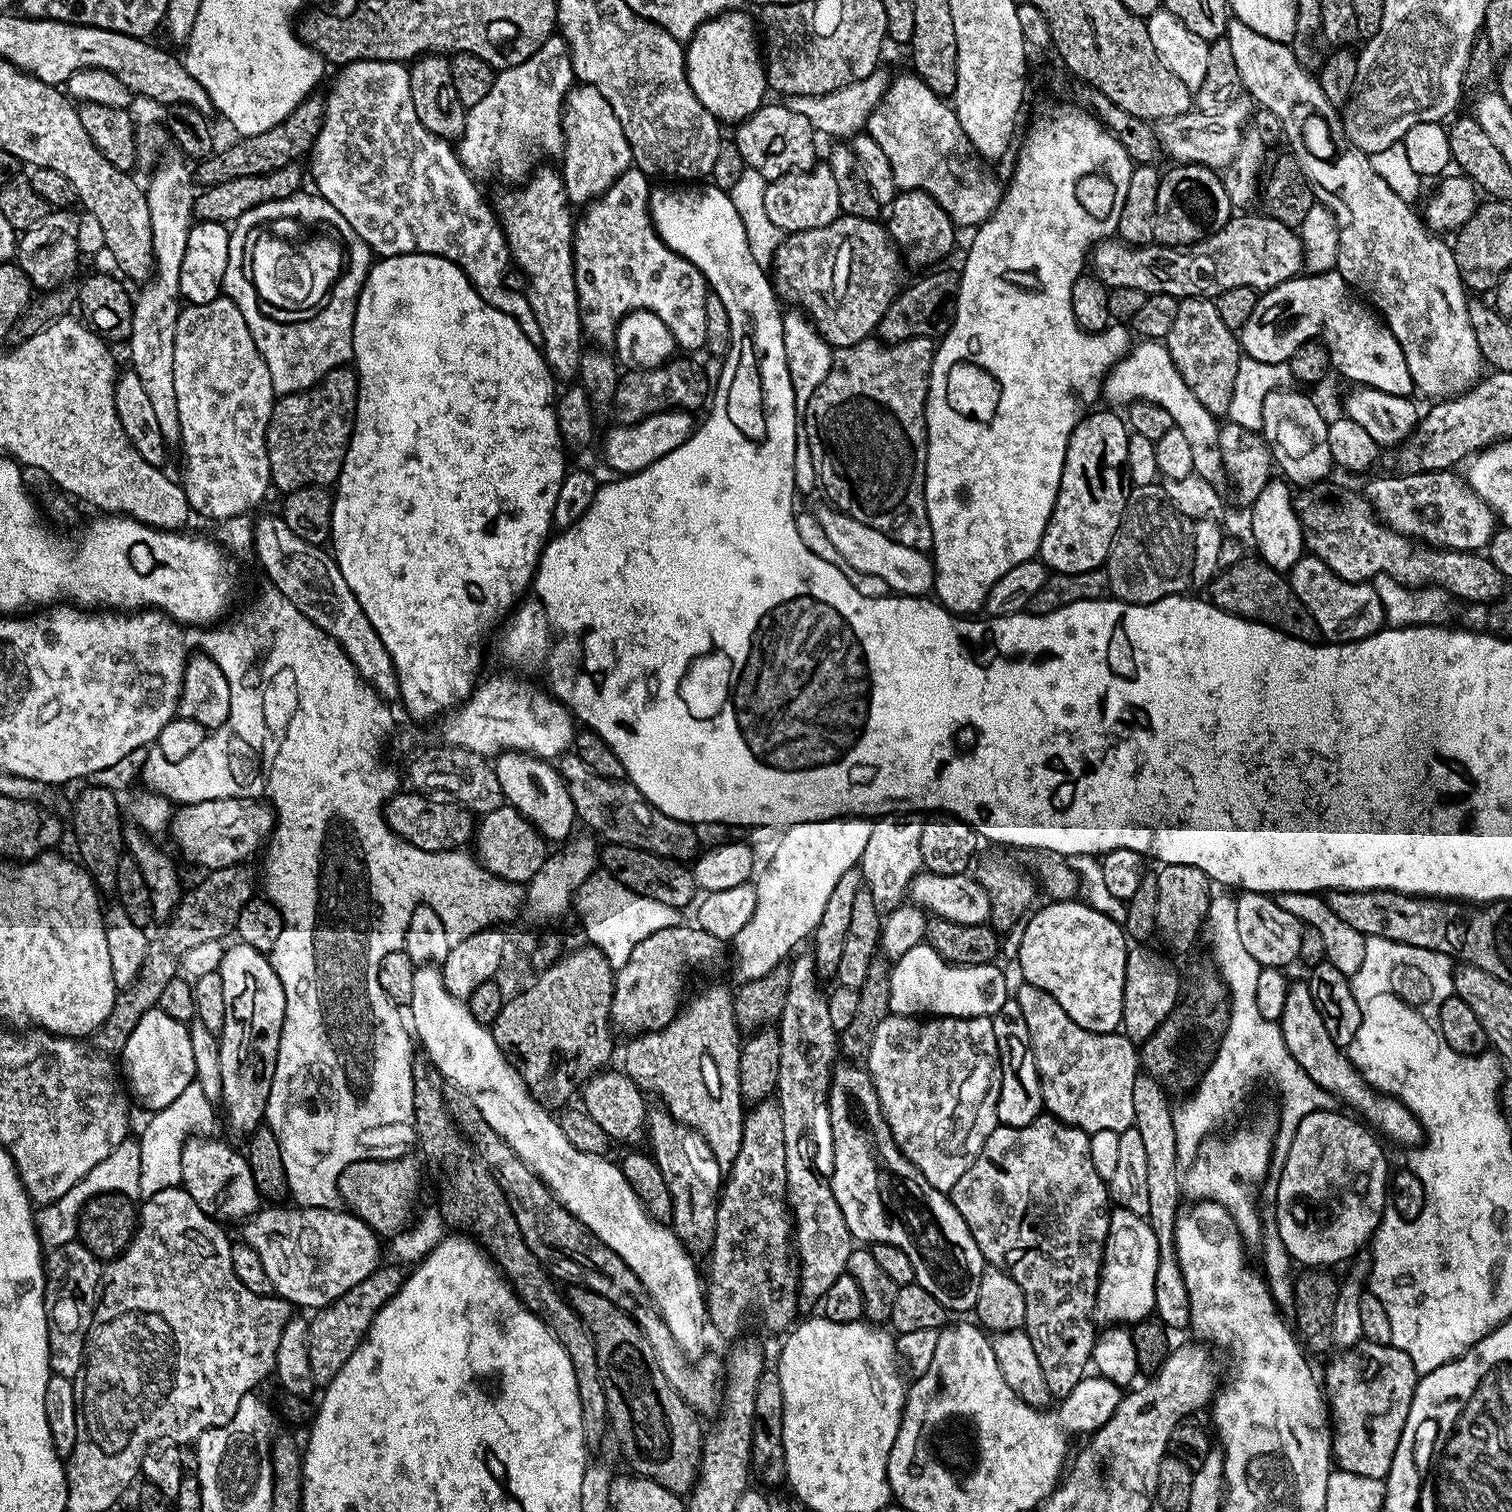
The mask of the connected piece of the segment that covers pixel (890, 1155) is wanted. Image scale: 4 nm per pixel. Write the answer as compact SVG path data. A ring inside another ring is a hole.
M856 1062L843 1063L834 1066L827 1094L826 1116L828 1112L832 1136L832 1172L829 1181L853 1241L868 1246L898 1246L898 1250L910 1258L910 1266L914 1266L915 1283L930 1290L930 1294L934 1294L934 1298L938 1298L938 1302L942 1302L949 1313L971 1313L978 1302L978 1282L982 1282L986 1267L984 1255L978 1250L978 1242L974 1242L962 1214L958 1214L951 1199L945 1193L934 1190L934 1186L930 1186L924 1175L900 1152L882 1114L876 1087L872 1085L872 1075L867 1067Z

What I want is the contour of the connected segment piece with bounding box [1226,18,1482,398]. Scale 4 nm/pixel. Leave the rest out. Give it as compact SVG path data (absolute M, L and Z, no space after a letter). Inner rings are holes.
M1235 18L1229 19L1226 37L1241 75L1243 91L1259 107L1270 110L1270 114L1278 114L1278 122L1282 122L1284 127L1284 140L1289 144L1287 147L1295 156L1302 174L1318 193L1319 203L1334 214L1340 239L1335 271L1379 313L1394 338L1398 338L1398 346L1402 346L1402 354L1406 354L1406 366L1415 391L1425 392L1434 396L1432 398L1448 398L1473 387L1482 376L1482 357L1468 317L1469 297L1460 280L1449 241L1431 231L1421 213L1391 189L1385 178L1374 170L1369 153L1355 153L1356 168L1340 164L1340 156L1332 140L1341 139L1341 113L1337 105L1331 104L1326 94L1322 94L1319 79L1301 64L1289 45L1262 38L1262 34L1250 30L1250 26Z

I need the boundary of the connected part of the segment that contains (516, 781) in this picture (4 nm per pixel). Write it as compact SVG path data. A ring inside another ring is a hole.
M510 751L500 753L498 771L505 801L511 807L518 809L527 817L549 841L564 839L567 841L571 837L570 832L578 817L568 784L559 767L531 753Z

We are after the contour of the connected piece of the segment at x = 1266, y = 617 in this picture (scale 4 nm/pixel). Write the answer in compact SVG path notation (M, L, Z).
M1243 558L1236 565L1223 569L1212 581L1211 592L1211 603L1224 612L1241 616L1244 620L1255 620L1258 624L1269 624L1279 632L1299 640L1316 642L1321 639L1318 622L1314 622L1310 610L1302 606L1302 601L1298 594L1294 594L1287 579L1262 559Z

